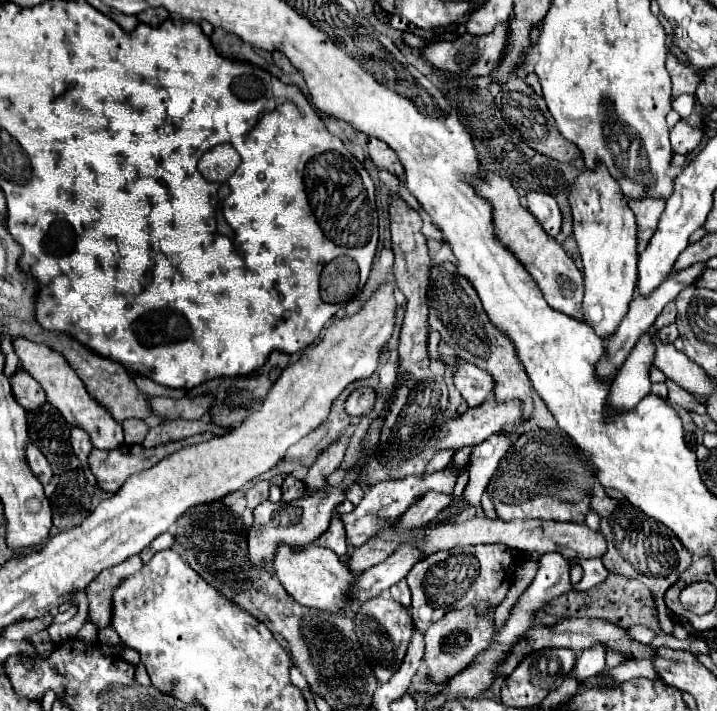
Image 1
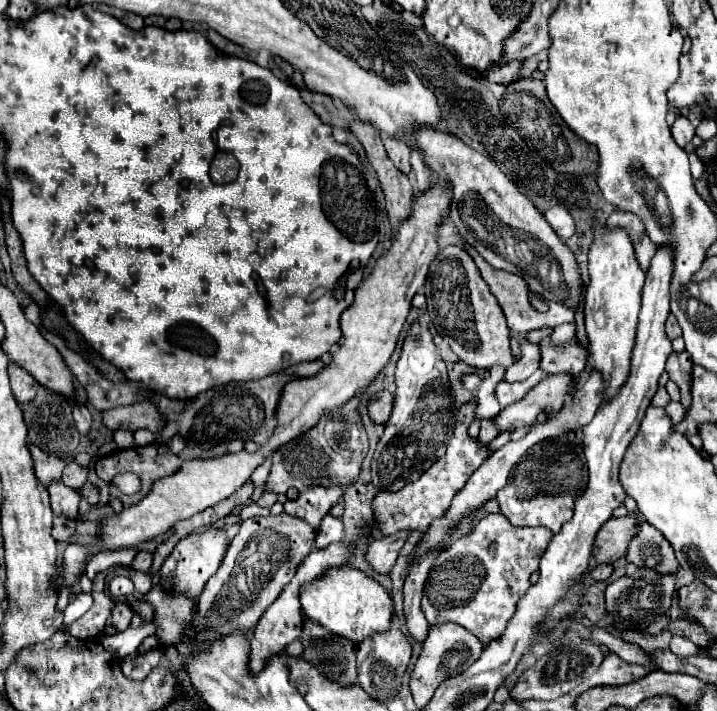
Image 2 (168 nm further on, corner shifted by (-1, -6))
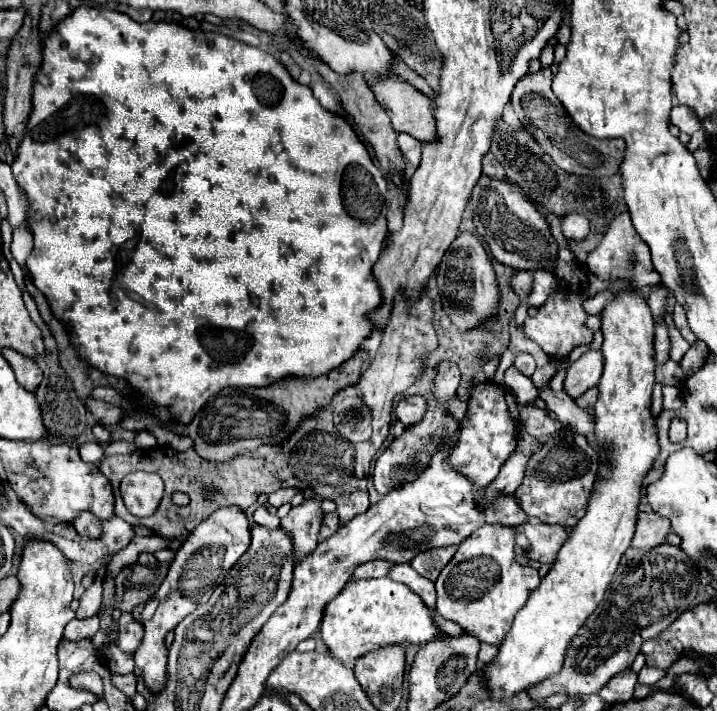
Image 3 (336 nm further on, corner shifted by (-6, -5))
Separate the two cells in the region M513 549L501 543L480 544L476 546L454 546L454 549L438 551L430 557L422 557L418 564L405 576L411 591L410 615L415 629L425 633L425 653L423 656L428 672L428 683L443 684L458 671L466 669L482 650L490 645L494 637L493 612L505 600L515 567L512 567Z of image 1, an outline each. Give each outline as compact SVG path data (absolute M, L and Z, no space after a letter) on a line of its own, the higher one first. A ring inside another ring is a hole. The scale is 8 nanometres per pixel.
M501 543L476 546L454 546L454 549L438 551L430 557L422 557L405 576L411 591L410 615L415 629L426 633L430 626L441 620L451 610L471 606L479 612L493 614L505 600L515 567L512 567L513 549Z
M471 606L447 612L441 620L431 625L430 629L426 630L425 633L423 659L428 666L425 677L427 682L443 684L447 679L458 674L458 671L466 669L466 666L473 662L474 658L490 645L494 632L495 625L491 613L480 615Z

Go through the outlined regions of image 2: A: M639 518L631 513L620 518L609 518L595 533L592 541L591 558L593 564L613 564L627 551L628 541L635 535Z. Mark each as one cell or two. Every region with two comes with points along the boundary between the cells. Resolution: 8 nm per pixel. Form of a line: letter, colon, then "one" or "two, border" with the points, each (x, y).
A: one

